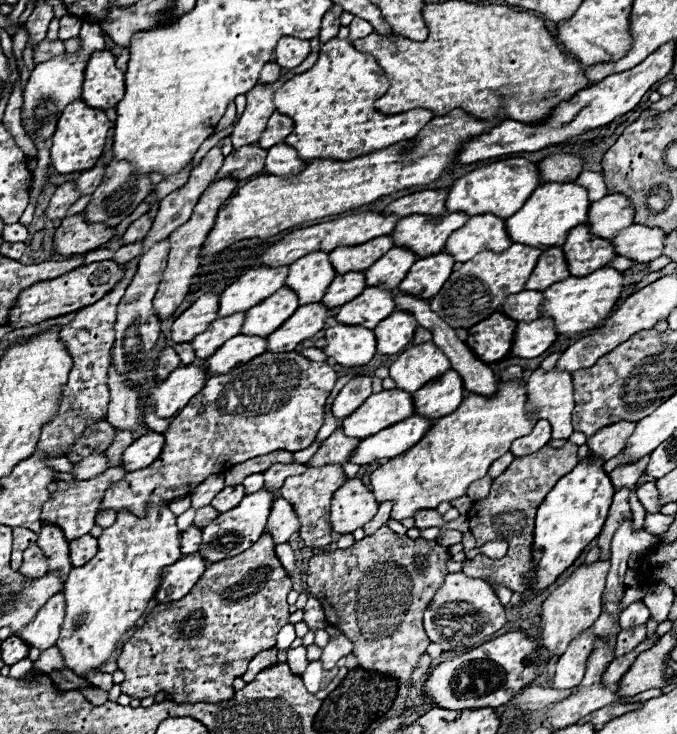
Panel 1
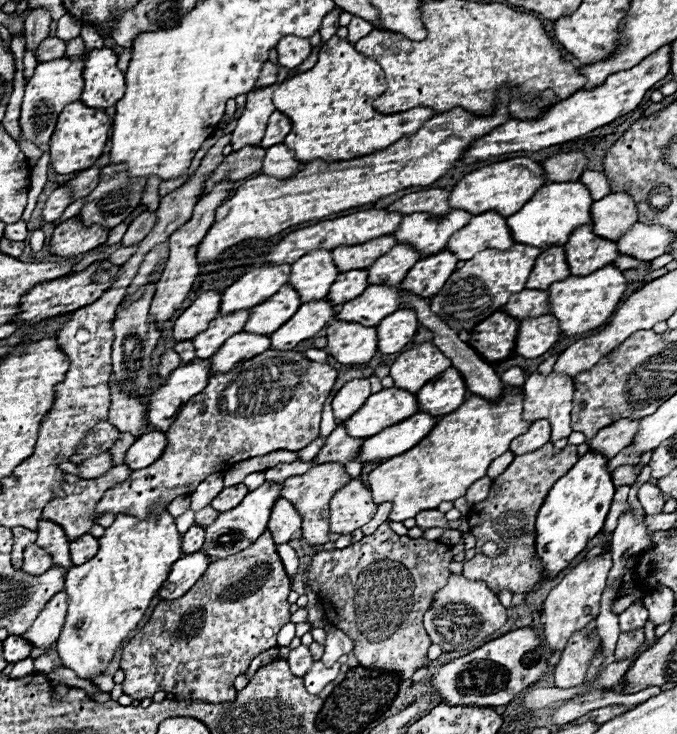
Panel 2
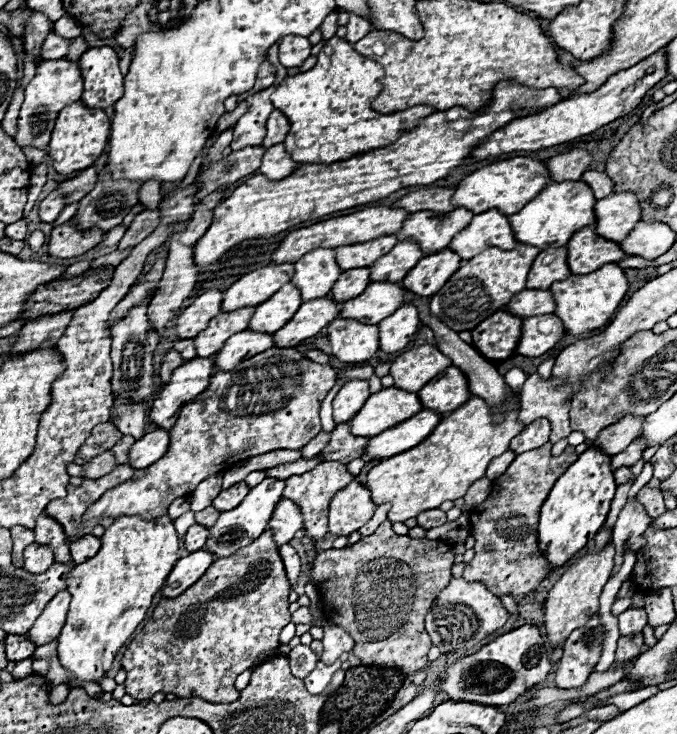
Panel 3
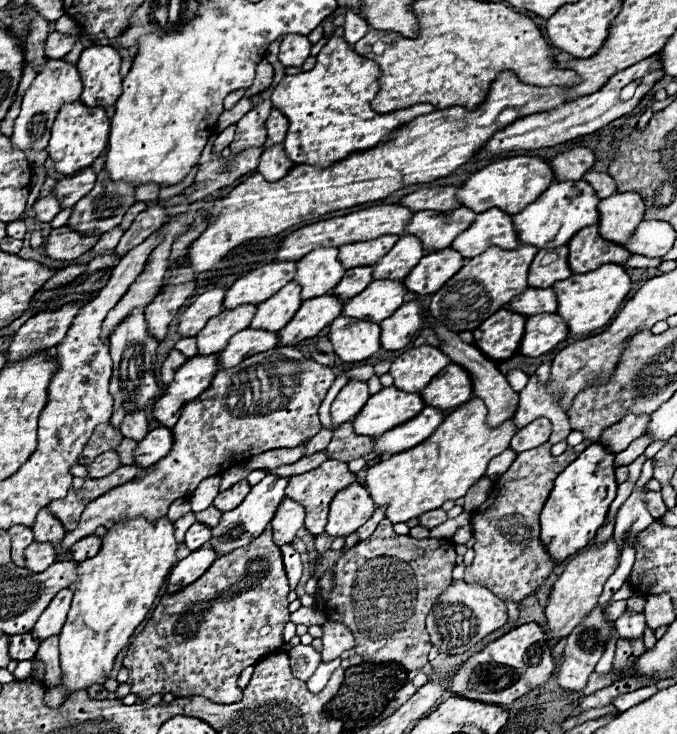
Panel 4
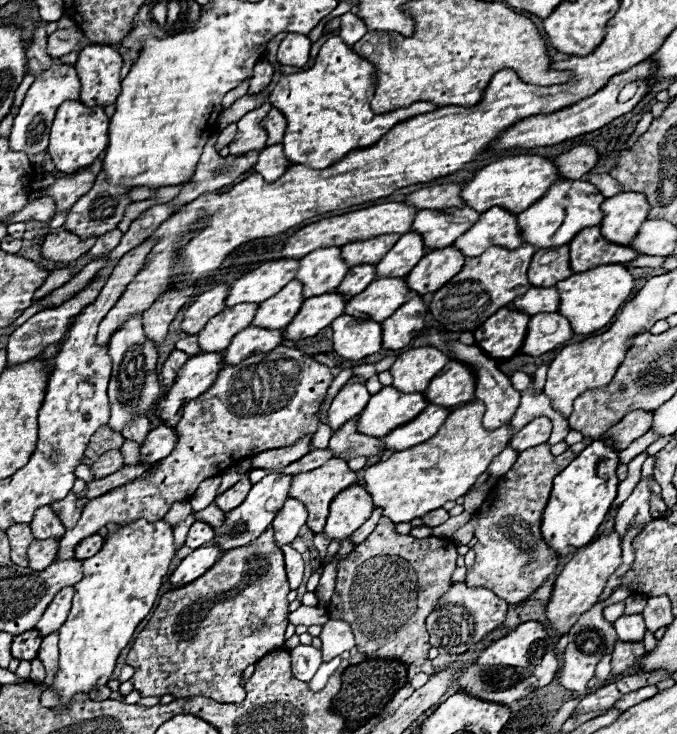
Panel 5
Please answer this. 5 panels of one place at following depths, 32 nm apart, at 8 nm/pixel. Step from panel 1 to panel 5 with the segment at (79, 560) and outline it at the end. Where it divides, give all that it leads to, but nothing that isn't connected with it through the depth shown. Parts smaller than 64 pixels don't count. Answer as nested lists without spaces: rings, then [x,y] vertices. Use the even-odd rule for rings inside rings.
[[[94,534],[92,538],[86,538],[84,542],[80,542],[80,546],[76,546],[76,560],[86,560],[90,556],[94,556],[104,544],[104,538],[100,534]]]

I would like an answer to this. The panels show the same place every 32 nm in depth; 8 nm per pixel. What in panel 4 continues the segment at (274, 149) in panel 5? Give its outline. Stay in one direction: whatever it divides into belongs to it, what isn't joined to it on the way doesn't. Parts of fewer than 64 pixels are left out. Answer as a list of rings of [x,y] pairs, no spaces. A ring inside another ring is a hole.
[[[276,144],[276,146],[264,148],[256,172],[262,174],[266,180],[280,180],[292,166],[296,164],[284,154],[282,144]]]

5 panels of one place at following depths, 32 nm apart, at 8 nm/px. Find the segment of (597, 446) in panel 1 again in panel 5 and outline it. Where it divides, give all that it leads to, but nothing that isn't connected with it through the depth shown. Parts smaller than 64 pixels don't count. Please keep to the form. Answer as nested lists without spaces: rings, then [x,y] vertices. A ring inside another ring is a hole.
[[[634,410],[628,412],[618,424],[614,424],[606,432],[606,442],[612,444],[616,450],[628,448],[630,442],[644,436],[652,426],[652,412],[646,410]]]

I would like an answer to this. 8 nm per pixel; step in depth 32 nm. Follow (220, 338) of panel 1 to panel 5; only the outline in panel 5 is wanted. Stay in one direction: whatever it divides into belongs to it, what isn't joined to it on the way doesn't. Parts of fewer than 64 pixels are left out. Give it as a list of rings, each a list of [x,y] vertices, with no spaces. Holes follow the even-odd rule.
[[[236,304],[214,316],[200,332],[200,350],[226,350],[234,334],[252,324],[258,304]]]

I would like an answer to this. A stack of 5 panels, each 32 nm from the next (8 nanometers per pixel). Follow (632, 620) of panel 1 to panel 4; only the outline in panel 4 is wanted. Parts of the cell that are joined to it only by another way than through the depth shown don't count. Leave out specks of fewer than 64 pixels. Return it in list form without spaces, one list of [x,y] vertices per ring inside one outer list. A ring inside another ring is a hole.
[[[624,612],[616,622],[614,622],[618,636],[624,640],[636,640],[642,638],[644,634],[644,614],[642,612]]]

